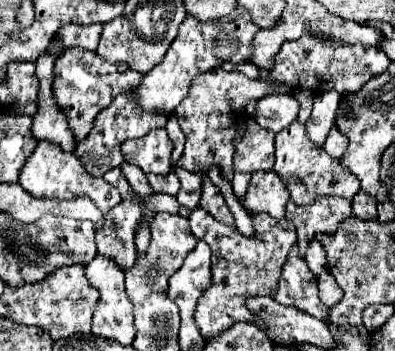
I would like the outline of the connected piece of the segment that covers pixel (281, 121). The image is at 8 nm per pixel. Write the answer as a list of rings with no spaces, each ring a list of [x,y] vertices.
[[[266,95],[256,105],[256,121],[264,129],[278,133],[298,115],[298,101],[292,95]]]

